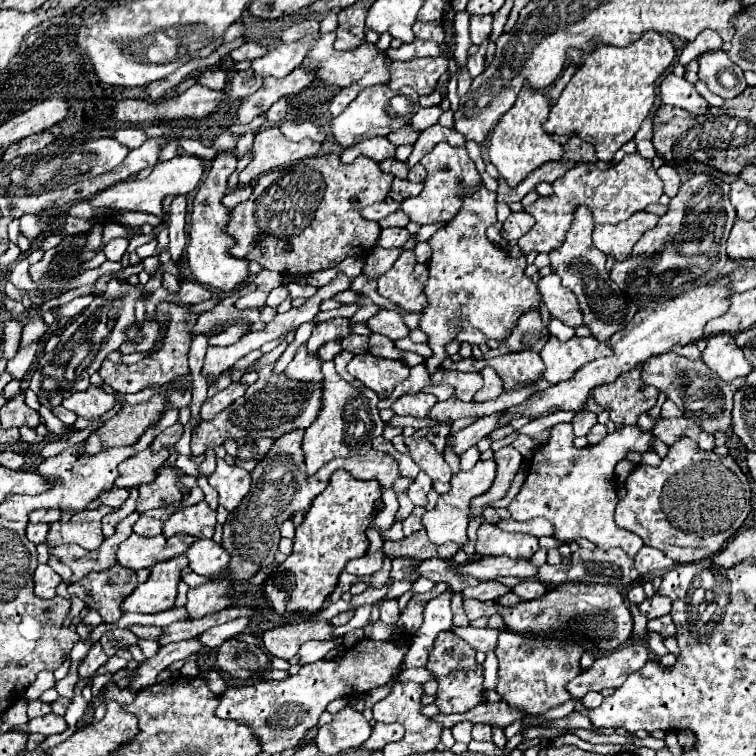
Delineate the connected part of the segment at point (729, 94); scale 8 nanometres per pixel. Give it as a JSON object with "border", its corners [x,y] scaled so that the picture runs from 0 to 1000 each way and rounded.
{"border":[[[958,66],[931,69],[923,79],[926,85],[926,106],[937,114],[939,122],[955,130],[971,130],[989,114],[984,106],[984,95],[971,87]]]}

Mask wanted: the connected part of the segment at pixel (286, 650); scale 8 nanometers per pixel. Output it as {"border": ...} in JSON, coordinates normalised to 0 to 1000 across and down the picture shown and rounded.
{"border":[[[405,820],[392,825],[376,825],[362,833],[349,836],[347,854],[357,868],[384,873],[392,868],[394,857],[407,847],[439,847],[442,831],[434,823]]]}

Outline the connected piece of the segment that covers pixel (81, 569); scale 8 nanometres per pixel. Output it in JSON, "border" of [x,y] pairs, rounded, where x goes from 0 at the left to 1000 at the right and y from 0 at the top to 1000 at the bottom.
{"border":[[[183,677],[172,680],[169,685],[164,685],[156,696],[153,696],[153,704],[140,712],[132,725],[127,728],[111,728],[108,722],[101,722],[101,720],[87,720],[87,722],[74,722],[69,725],[66,730],[82,743],[87,746],[93,754],[95,754],[95,765],[93,765],[93,772],[103,770],[108,762],[119,759],[119,757],[135,757],[135,754],[146,754],[153,741],[153,725],[159,717],[164,717],[172,706],[175,706],[175,693],[180,693],[180,688],[185,685]]]}

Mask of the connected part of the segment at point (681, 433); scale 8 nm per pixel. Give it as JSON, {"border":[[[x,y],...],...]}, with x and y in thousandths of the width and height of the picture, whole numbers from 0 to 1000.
{"border":[[[878,553],[865,563],[865,577],[876,582],[881,590],[889,590],[899,579],[915,579],[931,595],[944,595],[944,577],[931,571],[918,556],[913,553]]]}

